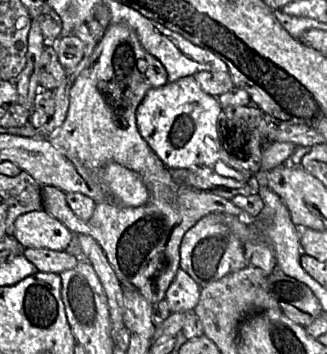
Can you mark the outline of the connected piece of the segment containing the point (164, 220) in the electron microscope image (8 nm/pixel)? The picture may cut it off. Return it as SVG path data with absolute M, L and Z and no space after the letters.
M111 24L70 90L69 108L63 125L49 137L49 143L55 149L64 154L77 169L90 172L99 184L102 184L101 172L104 167L117 163L137 173L147 186L150 199L140 207L121 206L114 203L108 194L103 201L95 202L93 215L86 222L89 233L85 235L98 243L121 286L137 289L153 305L164 300L167 289L180 269L180 244L183 236L202 217L208 214L227 214L242 217L249 223L256 219L247 218L230 200L194 188L178 186L173 181L170 170L142 138L136 122L137 108L150 89L162 87L168 82L165 67L142 47L135 32L126 24Z

